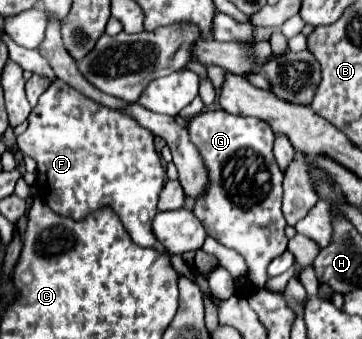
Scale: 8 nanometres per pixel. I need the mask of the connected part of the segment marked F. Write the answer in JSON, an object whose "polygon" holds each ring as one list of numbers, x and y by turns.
{"polygon":[[55,80,39,98,39,104,31,110,29,128,17,136,17,147,23,154,35,158,37,192,47,198,43,202,53,208,53,212,81,220,87,214,109,206,119,216,135,244,159,248,159,242,155,242,155,234,151,232,151,220,157,214,159,188,167,178,161,156,155,152,153,134,147,132,147,128,139,128,139,124,135,124,135,120,131,120,127,114,119,114,103,104,97,104,85,98,81,92,75,92,69,84]]}

